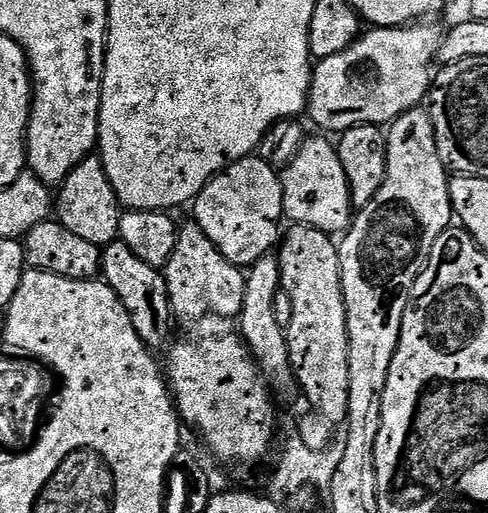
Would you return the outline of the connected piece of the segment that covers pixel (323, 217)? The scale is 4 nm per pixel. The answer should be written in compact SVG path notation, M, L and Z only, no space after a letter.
M305 137L297 154L283 167L280 183L284 212L289 223L318 228L329 236L339 235L352 225L354 207L350 184L342 168L339 149L333 143L331 146L324 138Z

